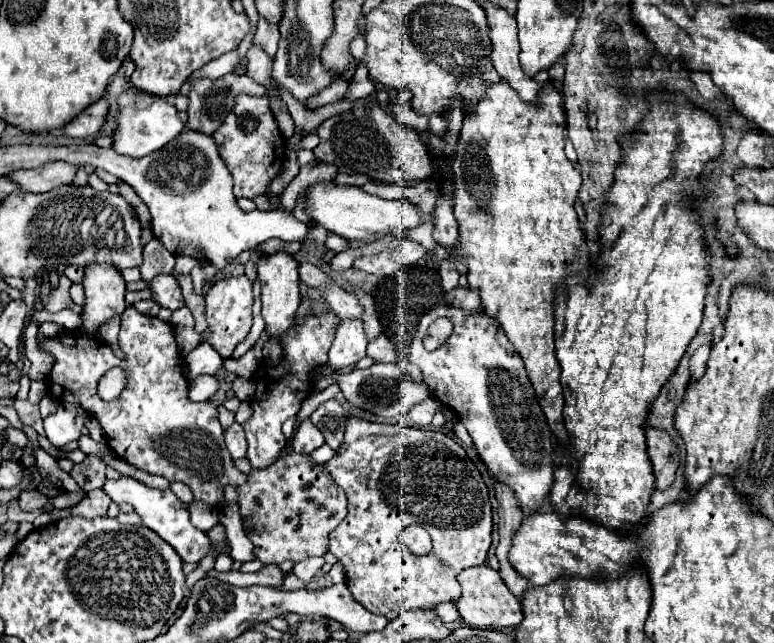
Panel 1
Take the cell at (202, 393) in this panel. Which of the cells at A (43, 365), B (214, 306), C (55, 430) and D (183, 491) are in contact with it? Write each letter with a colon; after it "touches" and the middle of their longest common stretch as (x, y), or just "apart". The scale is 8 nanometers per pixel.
A: apart
B: apart
C: apart
D: apart

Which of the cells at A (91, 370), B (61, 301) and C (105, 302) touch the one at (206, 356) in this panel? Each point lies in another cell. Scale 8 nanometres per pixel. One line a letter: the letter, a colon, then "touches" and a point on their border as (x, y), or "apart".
A: touches (184, 369)
B: apart
C: apart

